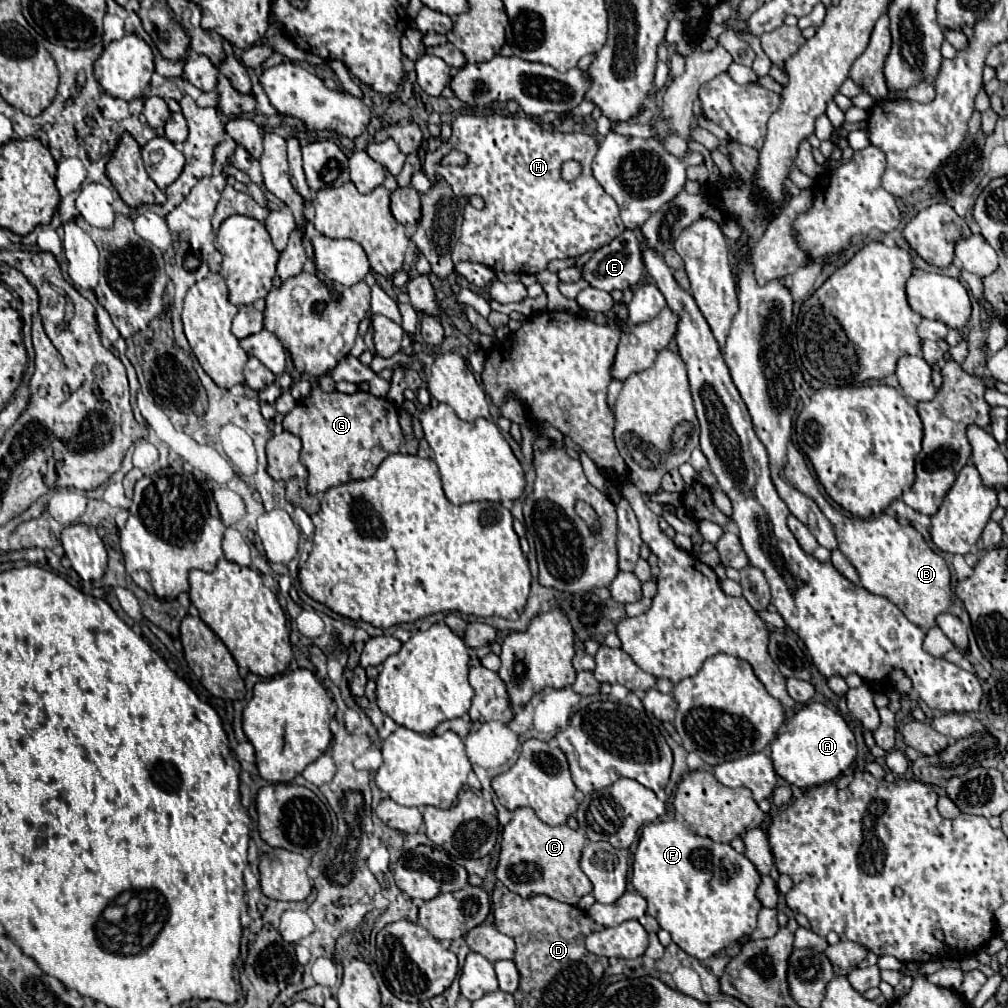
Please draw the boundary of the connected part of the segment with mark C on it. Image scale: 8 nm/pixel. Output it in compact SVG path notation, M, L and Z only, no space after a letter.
M521 807L515 811L513 821L503 829L501 855L495 875L509 891L521 897L547 895L551 899L577 905L577 901L593 889L591 881L579 867L583 847L585 837L579 831L567 825L549 827L535 815L533 809Z

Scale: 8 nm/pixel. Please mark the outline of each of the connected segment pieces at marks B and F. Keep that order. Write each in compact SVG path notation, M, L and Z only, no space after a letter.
M792 441L789 443L787 453L787 467L785 467L785 479L789 485L793 485L797 491L811 497L823 515L831 521L835 527L839 551L851 561L851 565L857 569L861 585L873 593L889 599L893 605L897 605L903 615L927 631L931 625L935 625L935 617L939 613L949 611L951 605L951 575L947 569L947 563L941 555L937 555L923 535L913 529L913 525L901 525L895 517L883 515L877 519L859 519L859 517L847 517L839 513L838 509L827 503L825 497L817 489L817 481L813 476L804 454L796 448Z
M673 818L643 827L633 855L631 883L647 901L647 913L669 931L691 957L709 959L743 935L753 933L761 903L755 897L759 871L731 845L699 837Z

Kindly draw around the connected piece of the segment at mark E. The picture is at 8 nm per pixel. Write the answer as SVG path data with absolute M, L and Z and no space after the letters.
M625 229L581 267L581 279L607 293L635 287L643 275L641 247L635 231Z

